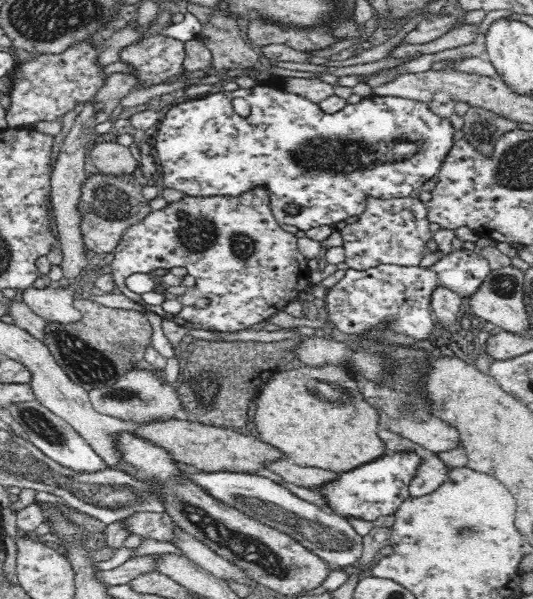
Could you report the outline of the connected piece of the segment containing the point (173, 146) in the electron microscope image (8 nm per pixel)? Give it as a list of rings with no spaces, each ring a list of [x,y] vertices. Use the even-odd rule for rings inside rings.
[[[268,85],[254,86],[250,89],[236,89],[230,92],[209,93],[202,97],[195,97],[193,100],[186,100],[175,105],[171,105],[165,113],[164,118],[160,119],[157,127],[157,136],[155,138],[154,153],[160,159],[160,165],[163,171],[163,181],[168,189],[176,189],[186,193],[186,196],[235,196],[248,191],[256,184],[266,184],[270,188],[270,208],[278,223],[287,223],[294,225],[303,231],[319,225],[331,225],[339,221],[344,221],[350,215],[359,215],[366,206],[365,197],[372,196],[376,199],[390,200],[402,197],[410,197],[412,191],[420,187],[425,181],[433,175],[437,175],[440,164],[447,151],[452,147],[452,133],[454,128],[448,122],[448,119],[438,117],[426,103],[420,103],[412,99],[394,96],[377,96],[373,94],[362,98],[356,104],[346,104],[344,109],[333,114],[324,113],[320,106],[307,97],[297,96],[293,93],[286,93],[283,89],[274,88]],[[236,97],[242,97],[250,105],[250,113],[246,117],[240,116],[232,107],[232,100]],[[288,205],[294,205],[296,211],[294,215],[286,211]]]

